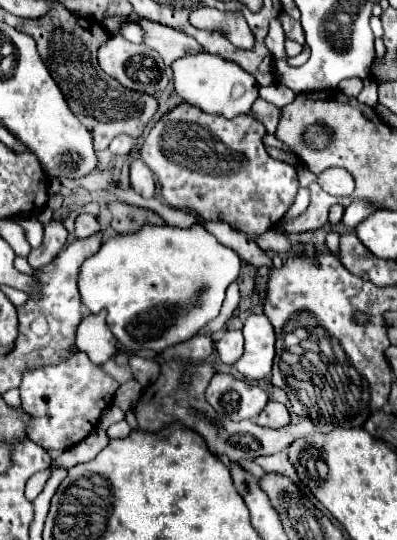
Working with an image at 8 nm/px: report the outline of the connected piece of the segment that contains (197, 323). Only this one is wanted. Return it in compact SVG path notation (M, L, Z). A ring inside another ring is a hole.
M145 226L139 234L117 234L103 242L99 252L87 258L79 268L77 286L81 302L91 314L107 310L107 326L125 348L163 352L169 346L193 338L209 320L217 318L225 290L237 280L239 270L241 258L231 248L219 244L203 226Z

